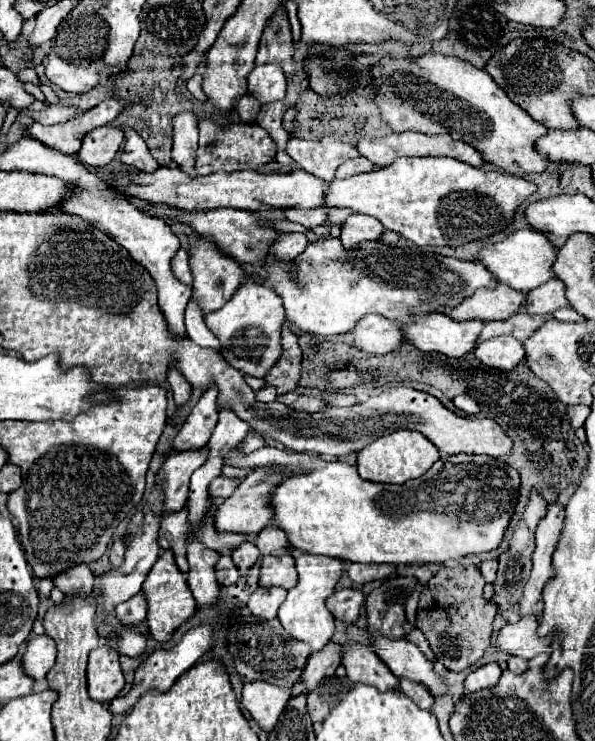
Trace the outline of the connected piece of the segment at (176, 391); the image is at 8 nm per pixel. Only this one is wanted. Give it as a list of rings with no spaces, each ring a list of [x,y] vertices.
[[[171,366],[169,372],[167,372],[167,380],[169,380],[169,384],[171,384],[173,400],[175,400],[177,410],[183,408],[183,406],[187,406],[189,400],[191,400],[191,394],[193,394],[193,388],[191,388],[191,384],[187,382],[187,378],[185,378],[177,368]]]

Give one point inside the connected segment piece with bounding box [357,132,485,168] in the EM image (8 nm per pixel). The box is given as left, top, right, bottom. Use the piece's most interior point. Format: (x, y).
(382, 151)

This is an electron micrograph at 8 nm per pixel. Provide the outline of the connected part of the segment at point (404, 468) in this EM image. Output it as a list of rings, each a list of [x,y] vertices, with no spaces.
[[[395,430],[393,434],[381,436],[357,452],[357,470],[363,480],[381,482],[381,484],[403,484],[417,476],[423,476],[437,460],[439,450],[415,430]]]

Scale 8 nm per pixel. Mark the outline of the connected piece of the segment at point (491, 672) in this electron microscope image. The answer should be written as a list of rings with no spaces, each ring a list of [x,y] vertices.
[[[487,664],[487,666],[481,666],[481,668],[473,670],[467,676],[467,680],[465,680],[465,694],[477,692],[481,688],[493,688],[493,686],[497,686],[499,676],[501,676],[499,664]]]

